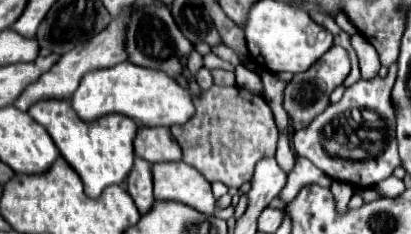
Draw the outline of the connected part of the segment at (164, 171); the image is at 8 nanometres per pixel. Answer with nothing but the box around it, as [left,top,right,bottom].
[152,162,216,214]

